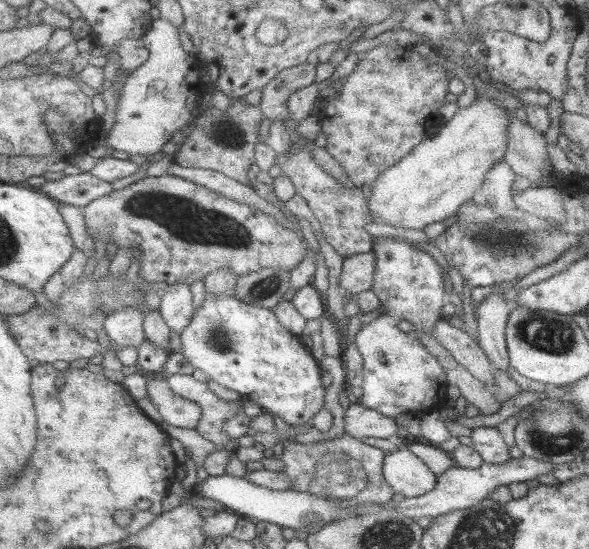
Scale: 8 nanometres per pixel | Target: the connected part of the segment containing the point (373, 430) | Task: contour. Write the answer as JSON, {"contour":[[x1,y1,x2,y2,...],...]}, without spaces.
{"contour":[[352,404,345,412,345,430,357,438,375,437,395,440,400,431,397,418,385,416,378,410]]}

